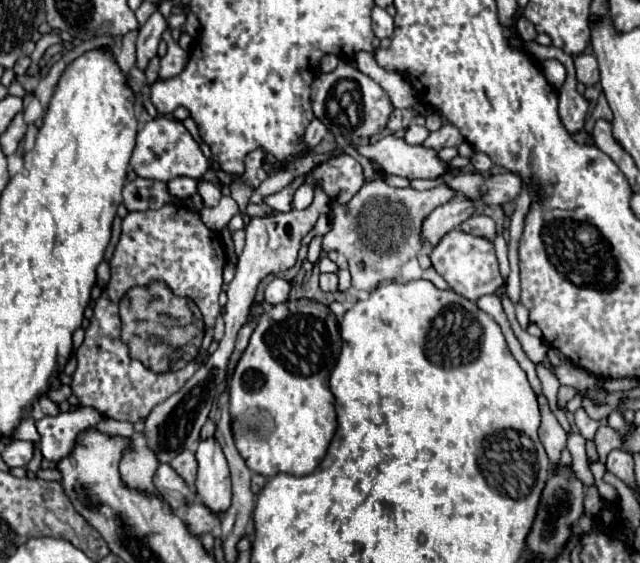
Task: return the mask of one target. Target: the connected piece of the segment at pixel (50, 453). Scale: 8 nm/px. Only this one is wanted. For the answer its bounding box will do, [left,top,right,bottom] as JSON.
[35,407,101,461]

